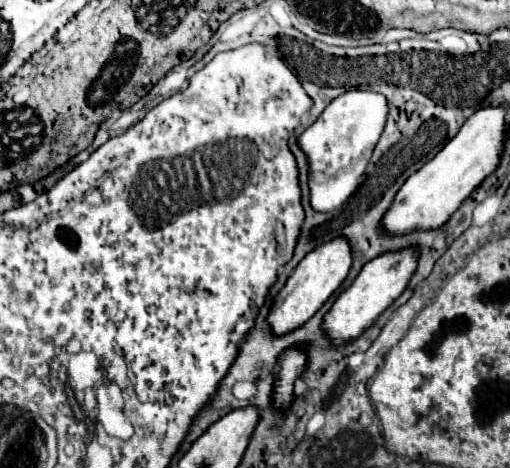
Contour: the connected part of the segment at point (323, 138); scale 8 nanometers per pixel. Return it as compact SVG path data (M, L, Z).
M348 89L336 97L324 113L298 139L310 159L310 203L316 211L334 211L342 207L356 191L358 177L370 161L370 155L384 131L388 119L388 101L382 93Z

